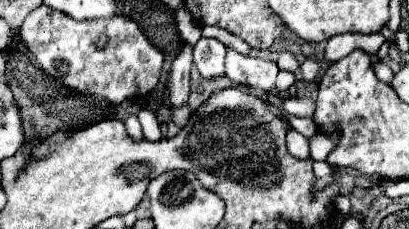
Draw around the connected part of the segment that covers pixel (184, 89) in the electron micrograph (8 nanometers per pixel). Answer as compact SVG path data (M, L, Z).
M183 43L179 55L171 65L171 83L169 83L169 99L173 107L179 107L189 97L189 69L193 63L193 47Z

